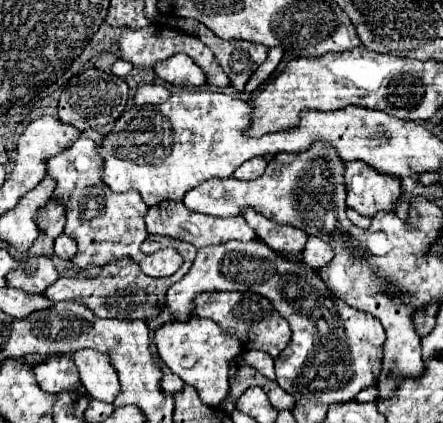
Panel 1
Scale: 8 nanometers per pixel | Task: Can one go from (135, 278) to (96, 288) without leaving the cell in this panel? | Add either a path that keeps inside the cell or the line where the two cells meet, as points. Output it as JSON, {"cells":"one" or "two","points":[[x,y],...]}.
{"cells":"one","points":[[114,281]]}

